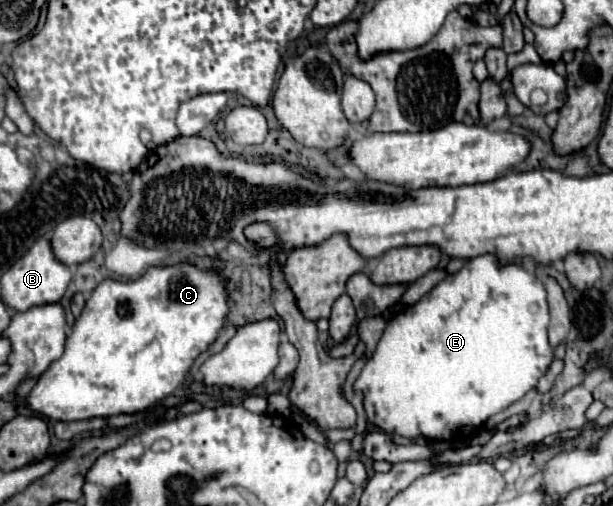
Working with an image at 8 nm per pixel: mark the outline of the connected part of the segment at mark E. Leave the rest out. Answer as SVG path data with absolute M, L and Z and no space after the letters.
M492 255L474 257L474 259L466 261L460 271L448 275L430 293L426 293L416 305L408 307L406 311L396 315L386 325L374 355L366 361L360 377L354 383L354 391L362 391L362 395L364 395L364 411L366 411L368 421L372 425L376 425L378 429L382 429L384 433L388 433L388 435L414 437L414 439L416 437L424 437L424 439L430 439L430 441L454 441L454 439L466 437L470 433L480 431L490 415L500 413L502 409L510 407L514 401L524 397L530 389L536 387L538 379L546 373L548 365L554 359L554 355L552 355L554 351L552 351L552 347L548 343L548 335L546 335L548 321L550 321L550 317L548 317L548 305L546 305L546 291L544 291L544 285L538 281L538 277L534 273L528 273L518 263L510 263L510 265L498 267L496 265L496 257L492 257Z

